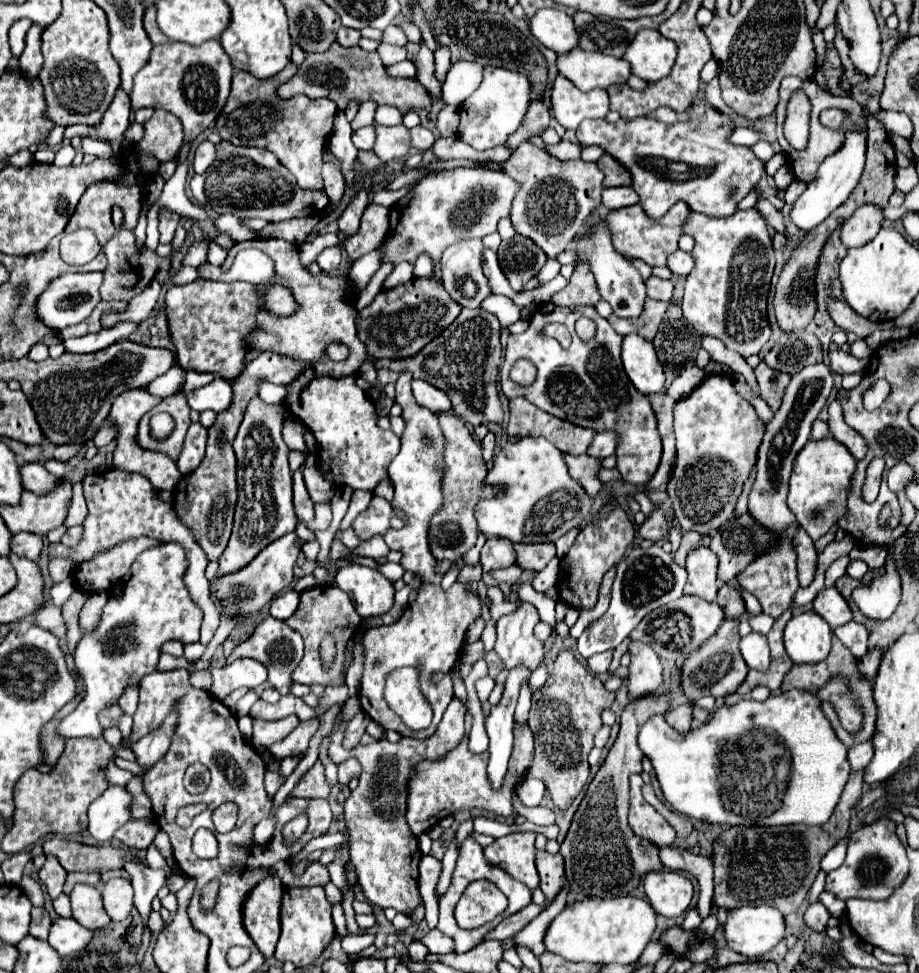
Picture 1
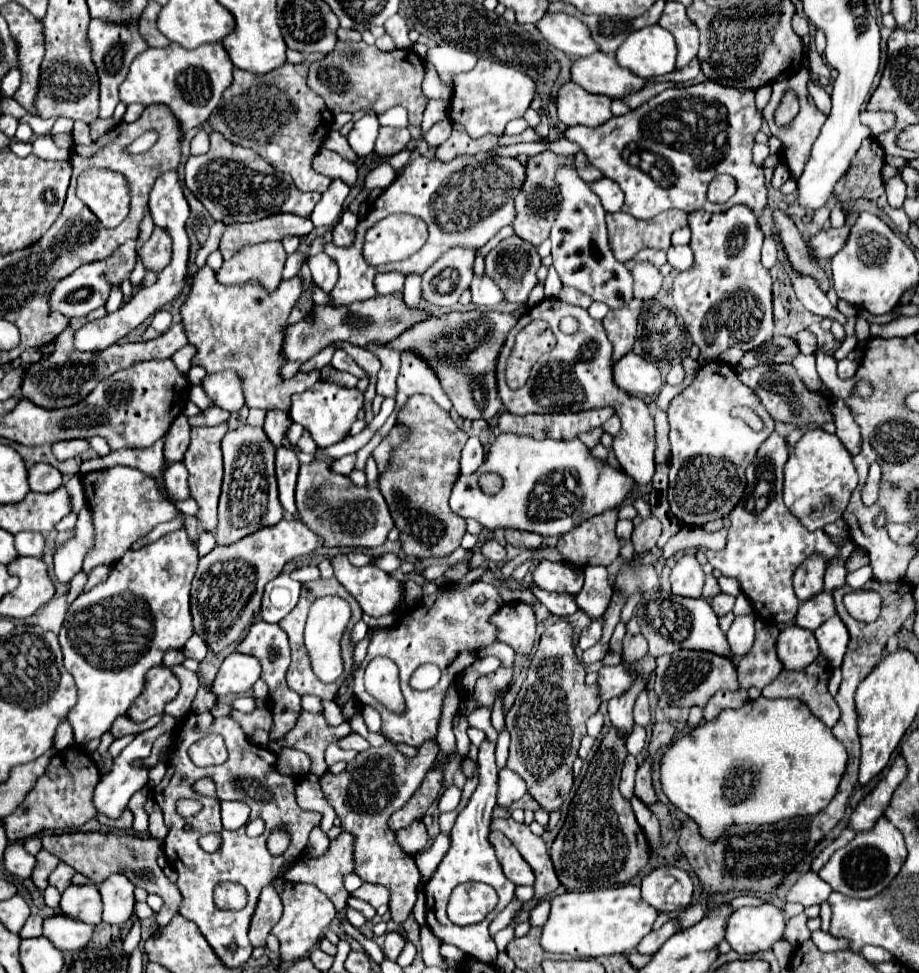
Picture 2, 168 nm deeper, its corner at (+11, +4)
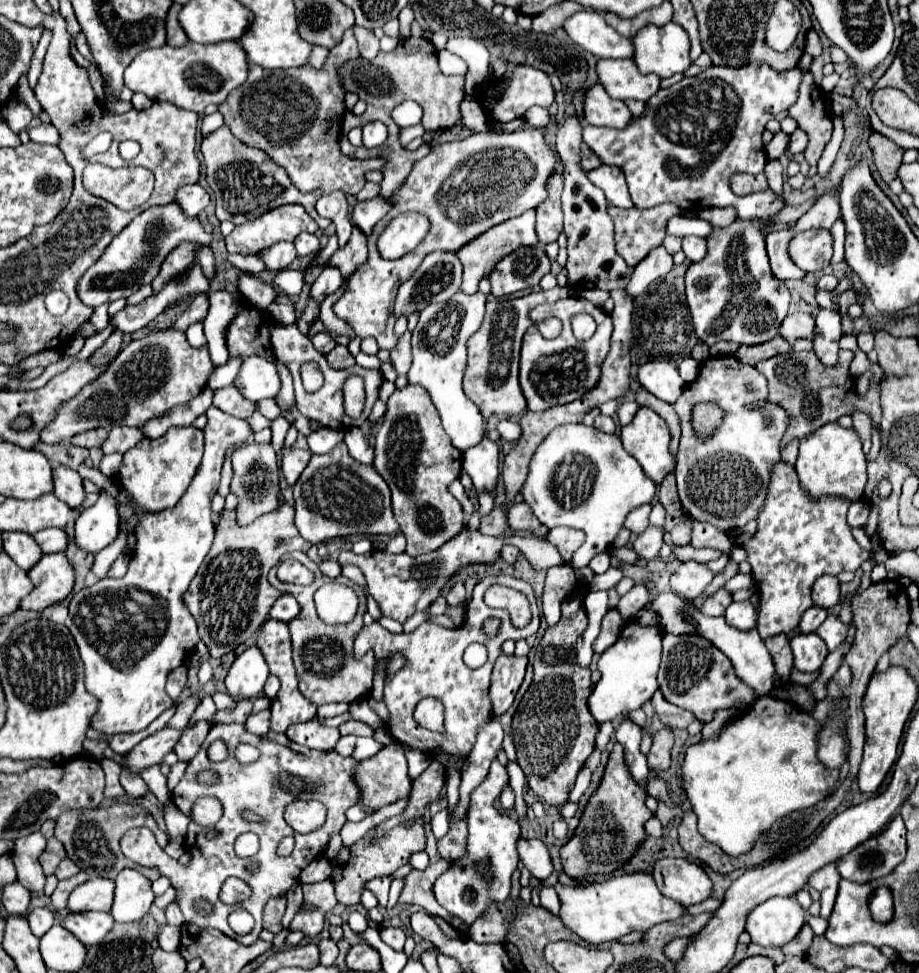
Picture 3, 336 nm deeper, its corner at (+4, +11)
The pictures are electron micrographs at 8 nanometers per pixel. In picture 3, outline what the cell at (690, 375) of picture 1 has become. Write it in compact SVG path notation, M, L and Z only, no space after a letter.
M692 357L684 359L684 361L680 363L680 367L678 367L680 377L682 377L686 383L692 383L692 379L696 379L696 375L698 375L698 367L700 367L700 363L694 361Z

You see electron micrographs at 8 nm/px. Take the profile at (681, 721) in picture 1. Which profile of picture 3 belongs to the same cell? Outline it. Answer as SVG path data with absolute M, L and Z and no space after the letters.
M668 727L654 733L654 743L648 753L648 769L652 773L662 773L670 767L670 749L674 743L674 735Z

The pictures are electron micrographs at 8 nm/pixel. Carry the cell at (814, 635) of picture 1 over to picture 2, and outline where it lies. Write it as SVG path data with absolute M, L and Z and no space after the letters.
M787 626L779 634L777 654L787 670L801 670L817 660L819 646L813 632L799 626Z

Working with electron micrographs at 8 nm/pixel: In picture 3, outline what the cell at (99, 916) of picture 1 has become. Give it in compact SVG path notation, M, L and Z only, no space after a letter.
M90 879L78 885L68 899L68 909L72 913L84 911L110 911L114 897L114 881L110 879Z

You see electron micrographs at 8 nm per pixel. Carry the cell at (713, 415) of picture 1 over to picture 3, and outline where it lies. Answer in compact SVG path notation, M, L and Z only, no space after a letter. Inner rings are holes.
M710 357L710 359L706 359L704 363L702 363L702 367L700 367L700 373L698 373L698 377L696 377L696 381L692 381L686 389L684 389L684 393L680 395L680 399L674 403L674 409L676 409L676 413L680 415L680 421L682 421L682 437L680 437L680 449L678 449L678 463L676 463L676 481L678 481L678 497L680 497L680 503L682 503L682 507L684 507L684 511L692 517L692 519L698 519L698 521L706 521L706 523L712 523L712 525L716 525L716 527L720 527L724 533L728 533L728 531L734 531L734 529L738 529L738 527L744 527L750 519L756 519L756 515L758 515L758 511L760 511L760 503L764 503L764 487L768 487L768 467L772 465L772 463L776 463L776 459L780 459L780 439L782 439L782 435L784 435L784 431L786 431L786 425L788 425L788 417L786 417L786 411L782 409L782 407L778 407L778 405L772 405L772 403L768 403L766 401L768 399L768 387L766 387L766 377L762 375L762 373L758 373L752 365L744 365L744 363L740 363L736 357ZM756 401L766 401L766 407L764 409L748 409L748 405L750 403L756 403ZM698 403L718 403L718 407L724 411L724 417L722 417L722 423L720 423L720 427L712 433L712 435L708 435L708 437L698 437L696 433L694 433L694 429L692 429L692 409L698 405Z

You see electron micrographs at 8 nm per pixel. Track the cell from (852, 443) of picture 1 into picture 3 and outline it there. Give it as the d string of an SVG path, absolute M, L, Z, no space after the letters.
M856 411L856 413L852 413L852 419L854 419L854 431L858 433L858 437L862 441L862 449L864 449L864 453L868 453L870 451L870 415Z

